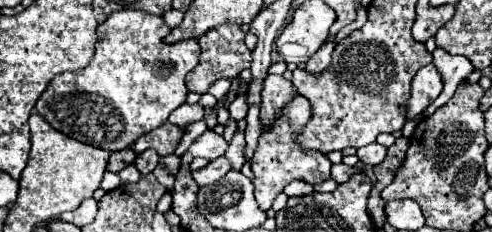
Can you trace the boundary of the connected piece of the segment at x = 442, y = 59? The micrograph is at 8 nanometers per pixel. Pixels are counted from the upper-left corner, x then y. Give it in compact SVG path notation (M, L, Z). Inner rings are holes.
M436 48L436 50L432 52L432 56L434 56L432 62L434 62L436 70L442 74L444 90L442 90L442 94L426 108L424 116L430 116L430 114L434 114L440 106L444 106L444 104L454 96L458 84L460 84L462 80L466 80L466 76L474 70L474 66L470 66L470 62L468 62L466 58L462 58L462 56L452 56L452 54L448 54L446 50L442 50L442 48Z

